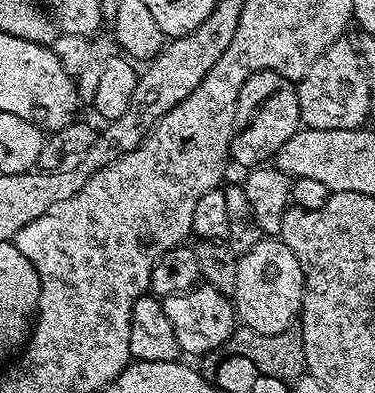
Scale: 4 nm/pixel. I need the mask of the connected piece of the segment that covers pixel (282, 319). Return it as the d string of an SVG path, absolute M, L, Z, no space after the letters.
M263 237L255 249L237 260L235 293L231 296L235 304L235 315L255 333L270 335L290 330L301 314L304 292L305 278L299 257L287 249L280 237Z

